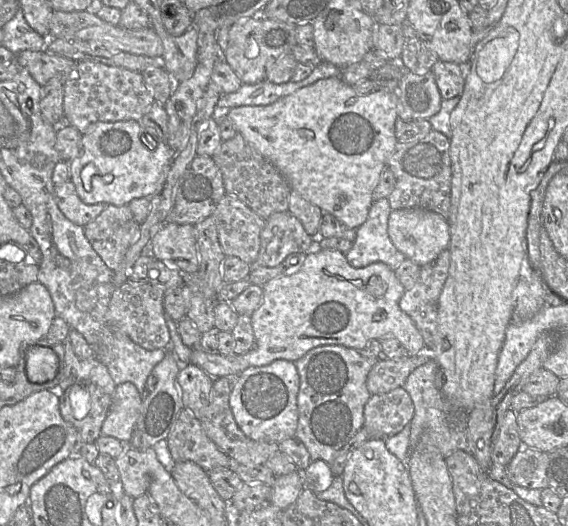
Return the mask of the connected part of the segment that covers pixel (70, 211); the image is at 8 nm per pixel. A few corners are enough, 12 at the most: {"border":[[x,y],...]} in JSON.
{"border":[[72,180],[55,185],[56,202],[73,223],[85,226],[108,204],[86,204]]}

